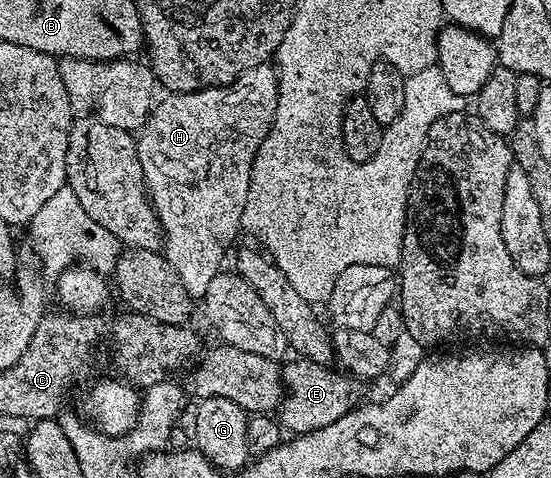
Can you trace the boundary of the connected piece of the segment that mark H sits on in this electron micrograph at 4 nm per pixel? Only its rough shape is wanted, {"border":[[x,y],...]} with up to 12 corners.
{"border":[[275,66],[169,94],[136,141],[162,253],[203,297],[241,234]]}

